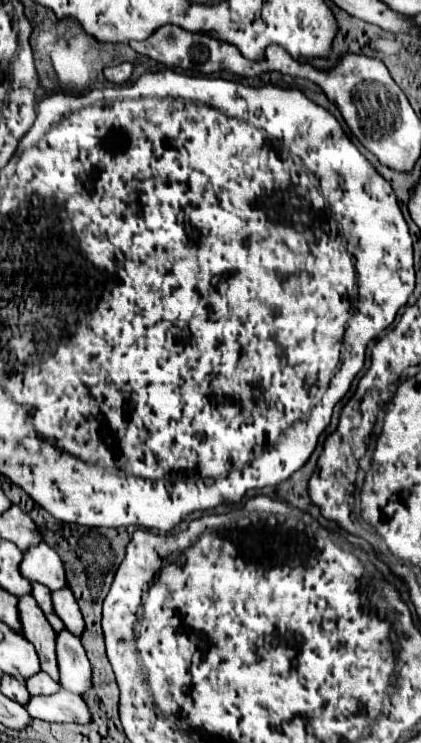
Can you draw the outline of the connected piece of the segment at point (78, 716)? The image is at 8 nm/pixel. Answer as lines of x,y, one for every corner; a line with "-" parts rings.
60,689
48,697
30,697
26,711
34,719
52,723
88,723
90,713
80,695

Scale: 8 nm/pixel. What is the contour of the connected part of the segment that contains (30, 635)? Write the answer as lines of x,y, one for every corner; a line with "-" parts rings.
18,597
18,613
20,613
20,633
34,645
40,667
46,671
52,679
58,681
58,667
56,667
56,633
48,625
42,609
36,605
34,597

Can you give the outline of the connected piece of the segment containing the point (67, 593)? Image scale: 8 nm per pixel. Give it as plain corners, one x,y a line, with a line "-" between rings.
68,587
52,591
52,605
54,605
56,615
64,621
64,627
72,631
74,635
80,635
84,629
84,619
72,591

